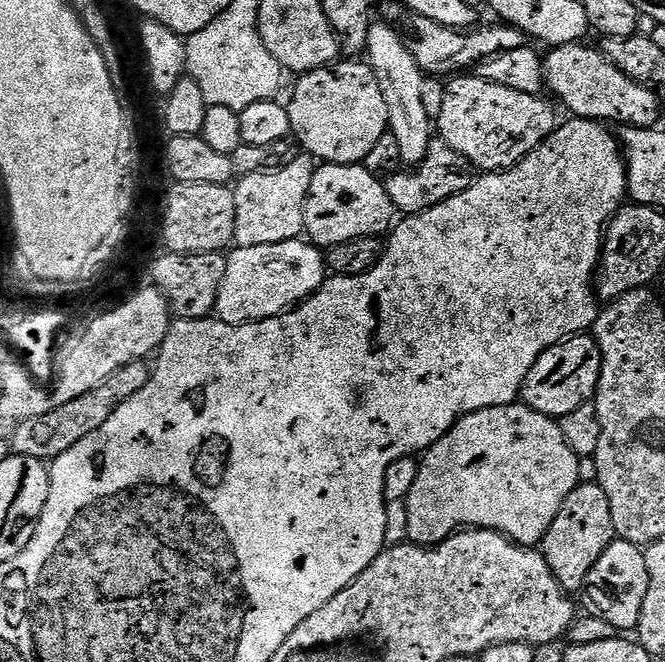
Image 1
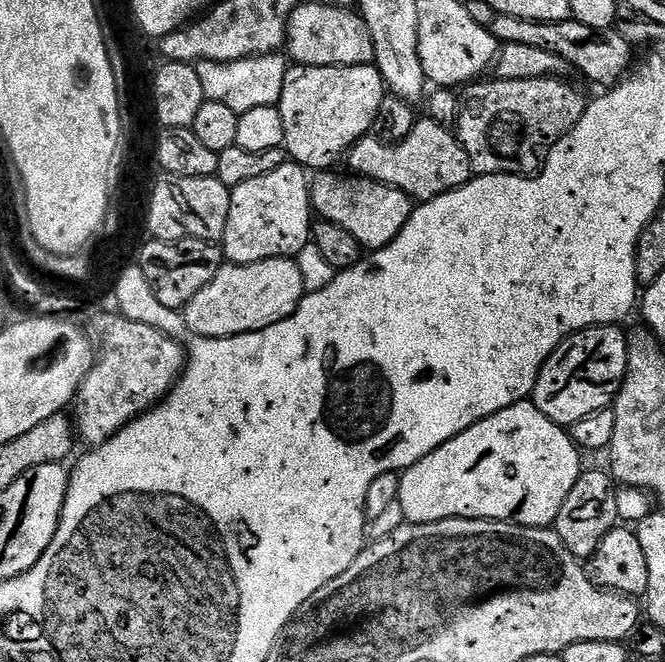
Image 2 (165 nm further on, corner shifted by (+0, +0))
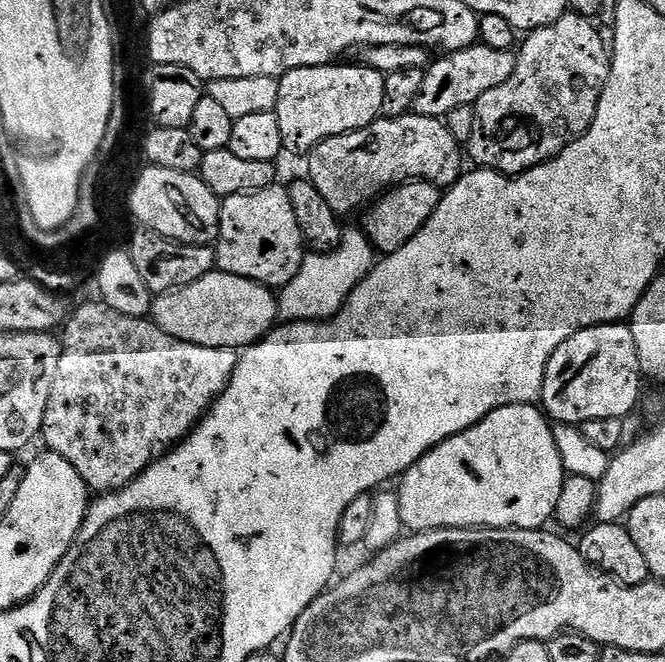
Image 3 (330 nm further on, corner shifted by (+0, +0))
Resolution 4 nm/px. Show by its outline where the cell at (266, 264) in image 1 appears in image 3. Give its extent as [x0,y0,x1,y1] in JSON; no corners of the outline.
[152,270,278,350]

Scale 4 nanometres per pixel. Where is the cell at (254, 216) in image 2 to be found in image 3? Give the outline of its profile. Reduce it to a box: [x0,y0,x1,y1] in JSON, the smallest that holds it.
[214,186,306,290]

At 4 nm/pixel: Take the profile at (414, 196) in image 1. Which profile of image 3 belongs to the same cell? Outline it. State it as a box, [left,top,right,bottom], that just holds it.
[306,114,466,214]

